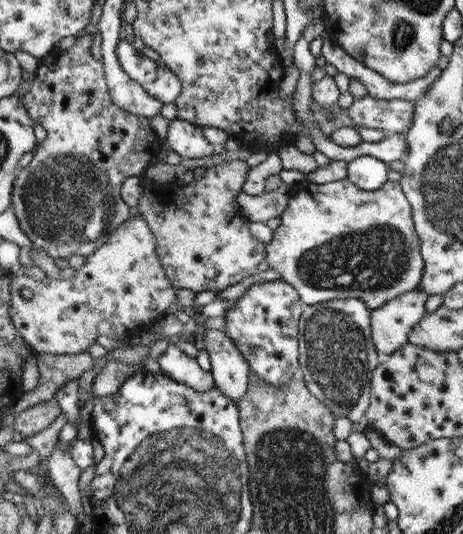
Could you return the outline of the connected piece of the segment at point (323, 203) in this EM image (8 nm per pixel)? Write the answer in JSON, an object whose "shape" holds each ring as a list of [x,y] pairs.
{"shape":[[[287,145],[279,148],[277,153],[281,158],[283,169],[297,170],[304,175],[305,179],[301,182],[302,185],[299,185],[298,194],[294,196],[295,205],[291,205],[291,209],[287,209],[287,217],[283,217],[283,221],[280,220],[280,225],[272,231],[273,237],[266,245],[266,261],[269,263],[271,269],[278,271],[281,280],[294,286],[305,302],[305,306],[322,304],[325,301],[331,301],[333,299],[359,298],[361,301],[366,302],[373,311],[383,304],[387,304],[388,301],[404,295],[404,293],[411,292],[418,287],[423,275],[425,275],[425,259],[422,257],[421,252],[421,238],[418,236],[418,232],[414,226],[413,207],[410,205],[410,200],[406,197],[398,182],[391,183],[391,181],[387,181],[381,189],[375,191],[359,189],[359,186],[355,186],[347,178],[341,179],[340,181],[331,181],[331,183],[323,185],[323,181],[307,180],[308,175],[318,169],[315,159],[311,154],[301,152],[295,145]]]}

